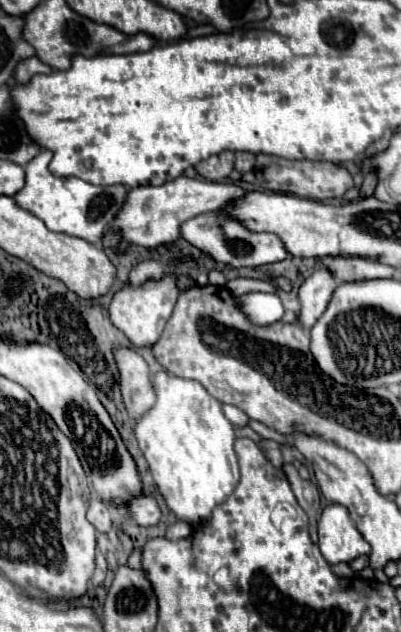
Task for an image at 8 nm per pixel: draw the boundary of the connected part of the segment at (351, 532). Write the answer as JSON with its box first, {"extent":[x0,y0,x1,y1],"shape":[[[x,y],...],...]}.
{"extent":[319,505,371,563],"shape":[[[327,505],[319,519],[319,549],[331,563],[351,563],[359,555],[371,551],[371,545],[361,537],[355,521],[343,505]]]}

